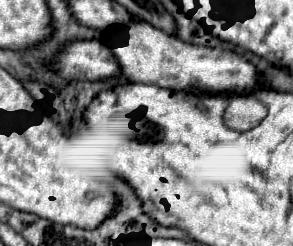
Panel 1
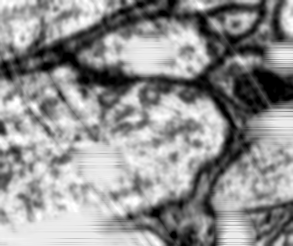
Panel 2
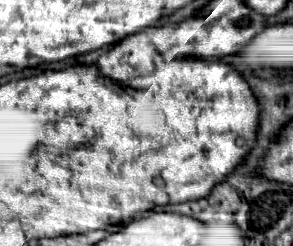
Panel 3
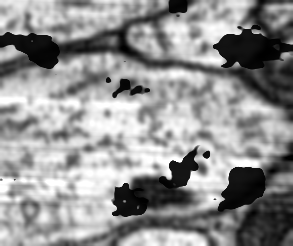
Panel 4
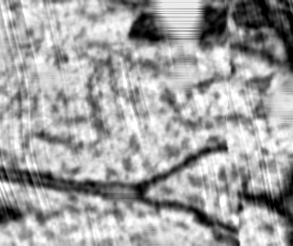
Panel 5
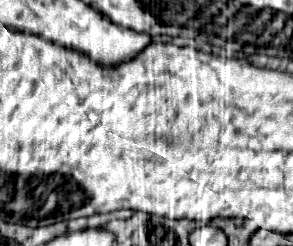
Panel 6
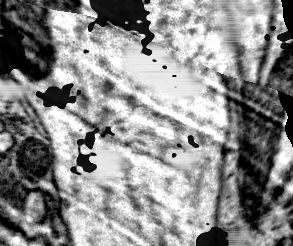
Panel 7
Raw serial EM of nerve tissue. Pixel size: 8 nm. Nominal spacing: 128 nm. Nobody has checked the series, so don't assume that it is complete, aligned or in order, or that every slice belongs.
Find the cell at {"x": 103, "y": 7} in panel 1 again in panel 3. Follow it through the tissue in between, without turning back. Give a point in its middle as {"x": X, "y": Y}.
{"x": 268, "y": 0}

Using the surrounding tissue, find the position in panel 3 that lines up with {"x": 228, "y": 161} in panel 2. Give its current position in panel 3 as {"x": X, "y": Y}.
{"x": 235, "y": 153}

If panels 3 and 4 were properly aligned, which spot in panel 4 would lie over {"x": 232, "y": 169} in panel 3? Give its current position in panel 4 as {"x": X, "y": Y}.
{"x": 223, "y": 178}

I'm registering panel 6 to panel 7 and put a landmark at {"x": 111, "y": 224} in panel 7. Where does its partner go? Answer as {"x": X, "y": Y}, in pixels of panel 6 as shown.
{"x": 255, "y": 178}

